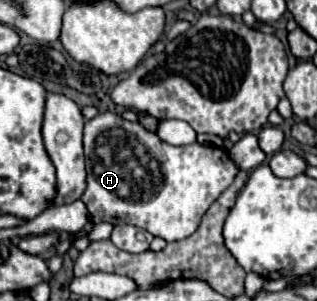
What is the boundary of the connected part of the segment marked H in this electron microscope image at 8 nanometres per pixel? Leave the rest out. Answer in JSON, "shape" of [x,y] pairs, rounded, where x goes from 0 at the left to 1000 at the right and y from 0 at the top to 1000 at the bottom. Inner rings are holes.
{"shape":[[[319,375],[268,409],[262,449],[268,488],[268,555],[274,555],[274,628],[256,668],[274,681],[287,734],[338,734],[350,748],[413,741],[426,754],[464,761],[521,801],[565,801],[621,767],[640,714],[666,674],[735,608],[748,581],[748,548],[729,535],[710,495],[609,482],[533,482],[508,468],[489,442],[451,429],[438,409],[394,402],[369,375]]]}

